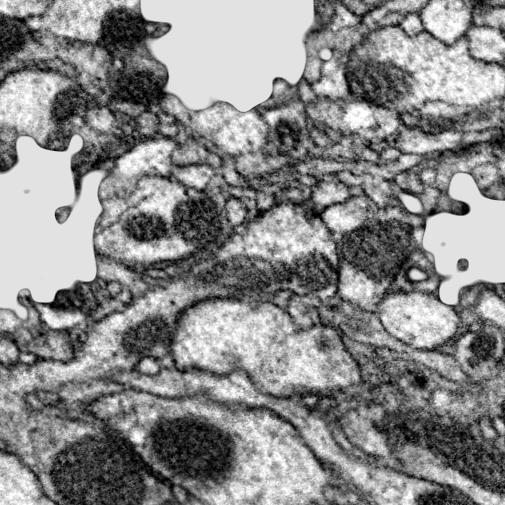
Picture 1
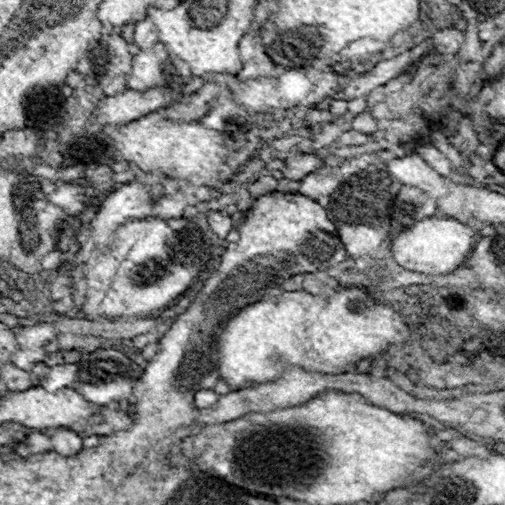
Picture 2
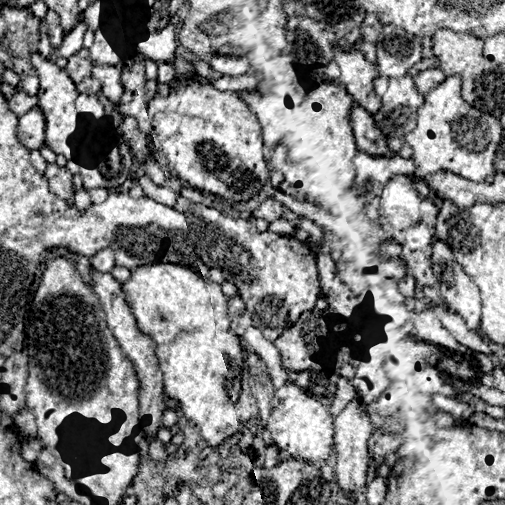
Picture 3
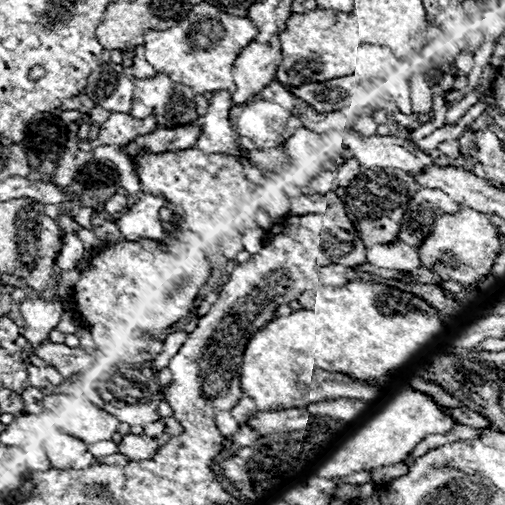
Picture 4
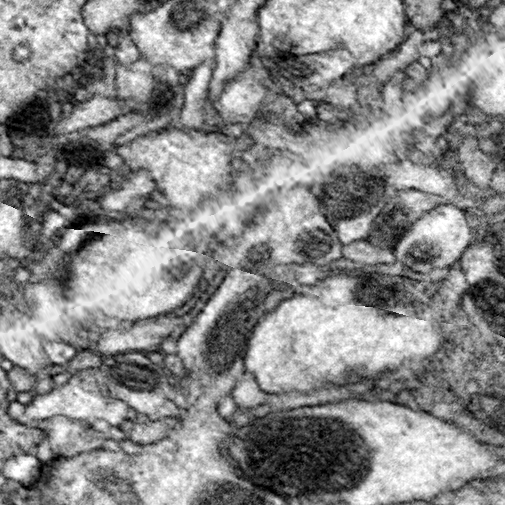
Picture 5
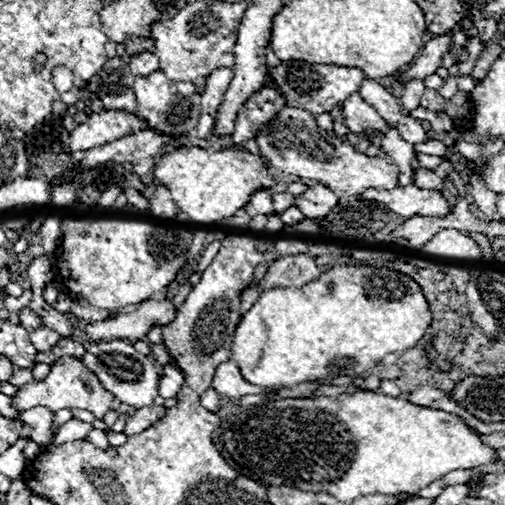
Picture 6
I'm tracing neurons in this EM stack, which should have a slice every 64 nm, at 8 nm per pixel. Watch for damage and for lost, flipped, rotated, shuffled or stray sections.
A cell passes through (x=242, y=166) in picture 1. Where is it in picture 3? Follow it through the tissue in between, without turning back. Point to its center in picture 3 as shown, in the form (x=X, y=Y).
(x=372, y=174)

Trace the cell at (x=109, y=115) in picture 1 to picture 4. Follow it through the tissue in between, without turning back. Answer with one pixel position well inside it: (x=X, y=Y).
(x=65, y=221)

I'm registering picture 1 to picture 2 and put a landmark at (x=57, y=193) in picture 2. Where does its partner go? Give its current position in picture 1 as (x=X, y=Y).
(x=98, y=118)

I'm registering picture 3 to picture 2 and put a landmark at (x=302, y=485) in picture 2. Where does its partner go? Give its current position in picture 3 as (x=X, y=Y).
(x=44, y=372)

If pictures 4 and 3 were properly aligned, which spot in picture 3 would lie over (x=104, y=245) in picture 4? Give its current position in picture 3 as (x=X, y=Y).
(x=245, y=94)

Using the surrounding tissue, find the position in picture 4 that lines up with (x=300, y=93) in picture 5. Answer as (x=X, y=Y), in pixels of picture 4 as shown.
(x=323, y=120)

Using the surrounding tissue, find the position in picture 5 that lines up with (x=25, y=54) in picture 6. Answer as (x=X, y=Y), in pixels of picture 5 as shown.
(x=8, y=47)

